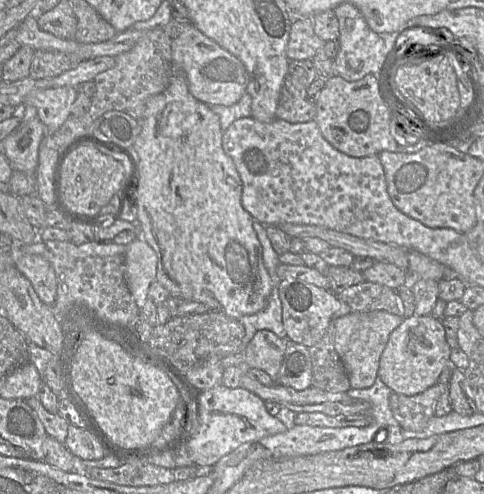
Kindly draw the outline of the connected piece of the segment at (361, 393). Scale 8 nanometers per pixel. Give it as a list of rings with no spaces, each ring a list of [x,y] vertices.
[[[378,376],[371,387],[365,389],[350,388],[346,393],[352,398],[369,403],[370,423],[379,424],[387,430],[388,436],[385,442],[396,445],[405,440],[401,434],[402,428],[390,409],[389,397],[393,391]]]

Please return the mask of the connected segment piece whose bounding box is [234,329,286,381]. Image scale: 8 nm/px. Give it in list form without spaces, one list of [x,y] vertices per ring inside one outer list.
[[[258,330],[251,341],[246,346],[246,355],[243,365],[234,365],[234,366],[243,366],[246,368],[257,368],[266,372],[274,381],[276,381],[277,374],[280,370],[281,363],[284,357],[286,347],[286,340],[279,338],[270,330]]]

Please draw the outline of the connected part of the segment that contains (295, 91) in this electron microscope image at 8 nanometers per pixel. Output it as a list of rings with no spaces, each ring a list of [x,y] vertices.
[[[289,74],[284,78],[276,109],[276,118],[290,123],[315,119],[316,106],[308,100],[307,88]]]

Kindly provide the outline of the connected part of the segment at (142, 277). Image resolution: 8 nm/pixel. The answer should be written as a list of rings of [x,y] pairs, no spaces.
[[[135,239],[127,245],[124,262],[125,280],[137,307],[141,309],[148,298],[148,289],[156,280],[157,255],[145,239]]]

